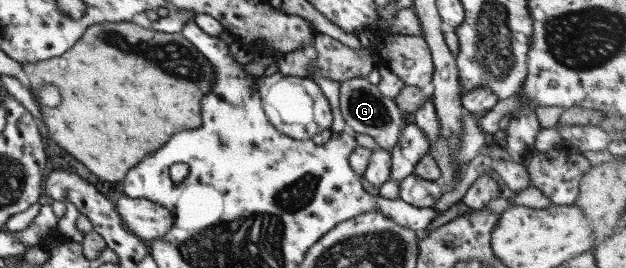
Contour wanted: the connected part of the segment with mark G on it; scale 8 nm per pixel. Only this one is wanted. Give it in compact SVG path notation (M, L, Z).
M353 77L338 84L338 107L340 117L346 128L351 128L355 134L363 134L373 138L376 146L391 153L397 137L402 131L403 113L399 111L394 99L389 99L379 93L377 85L367 81L366 77Z

